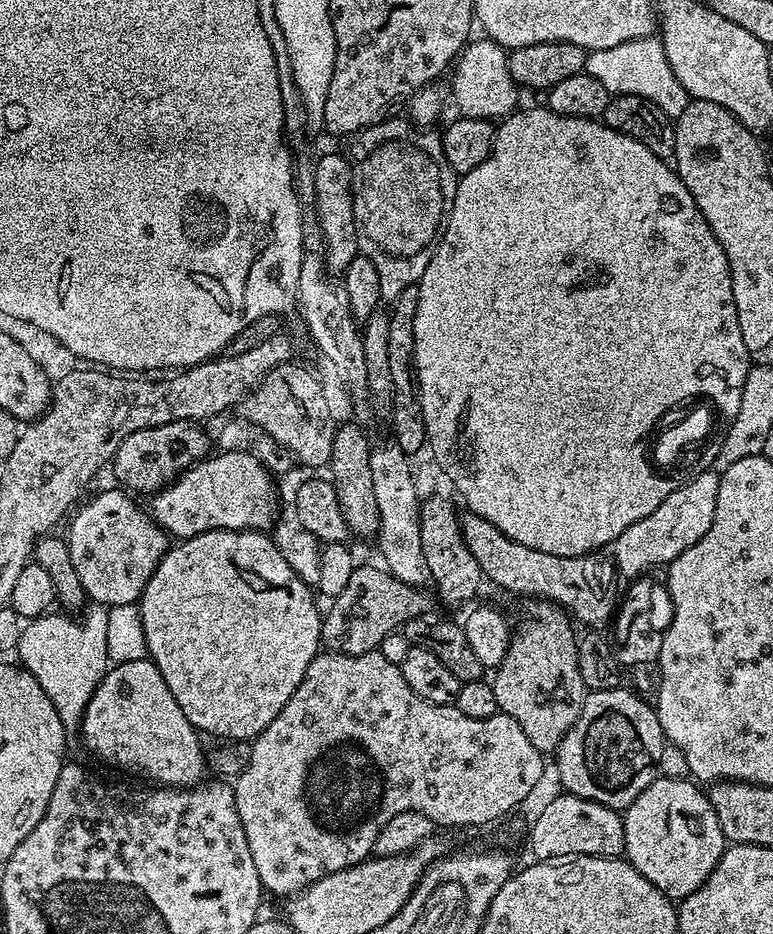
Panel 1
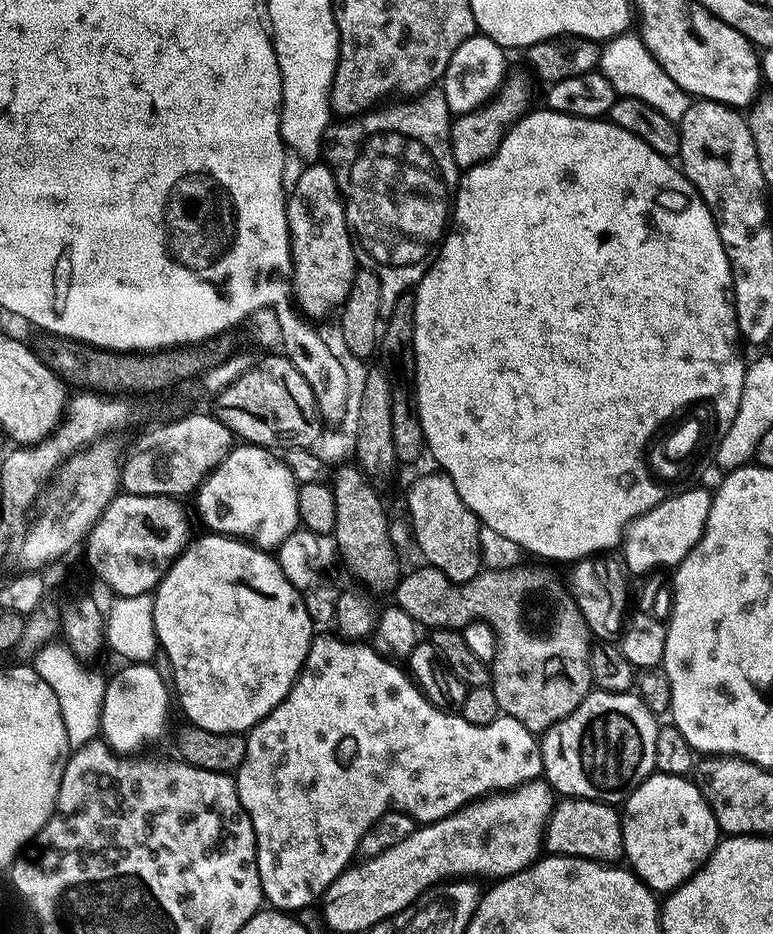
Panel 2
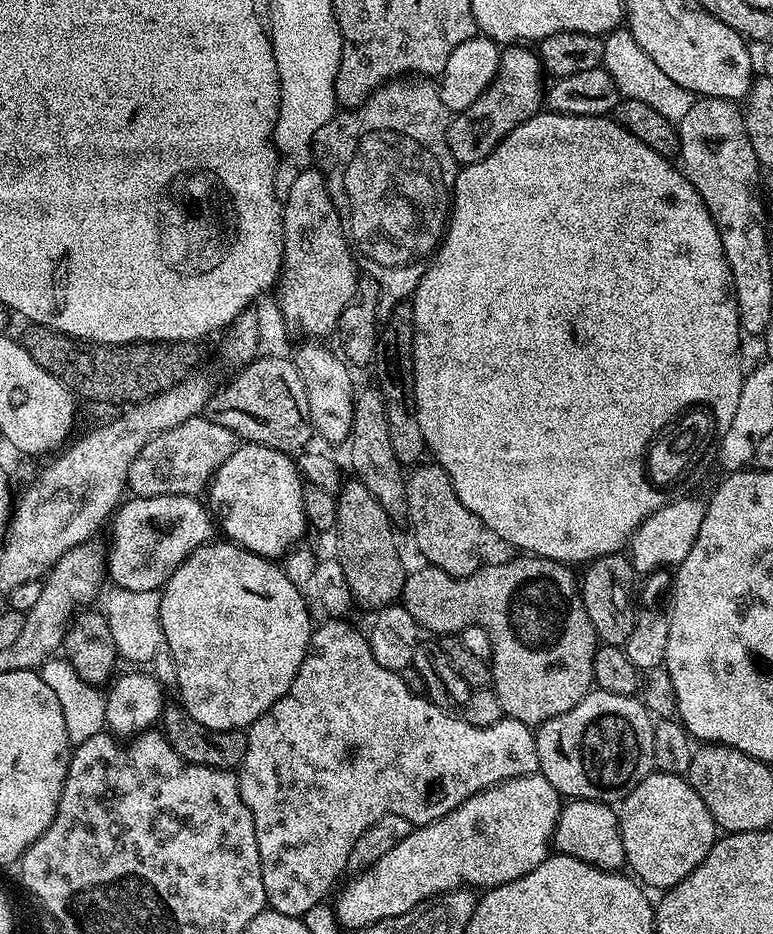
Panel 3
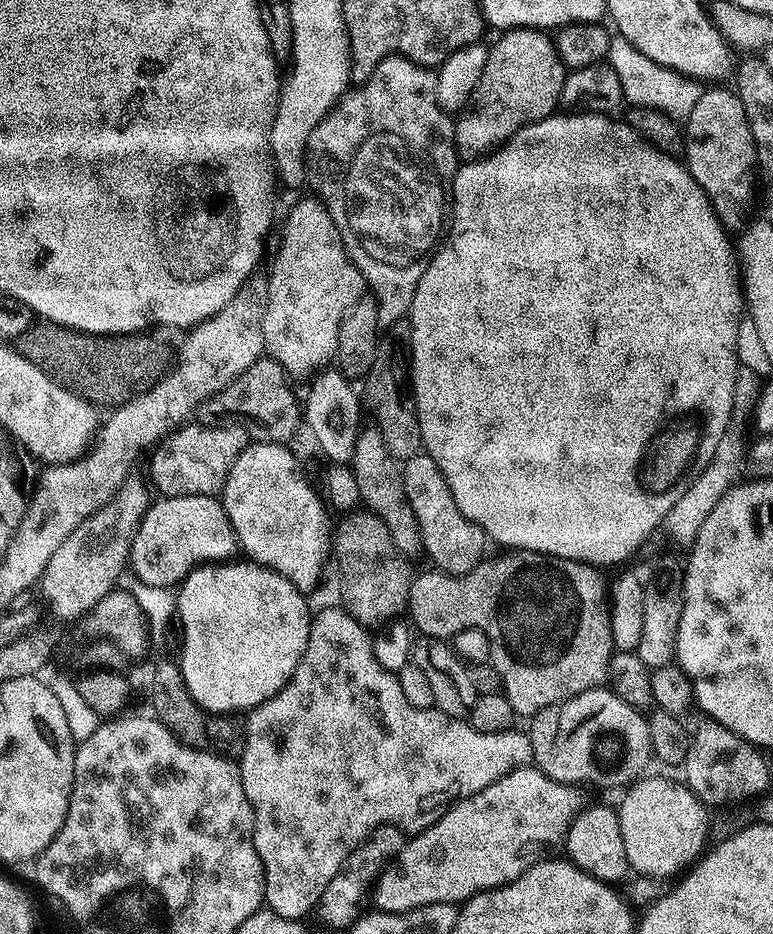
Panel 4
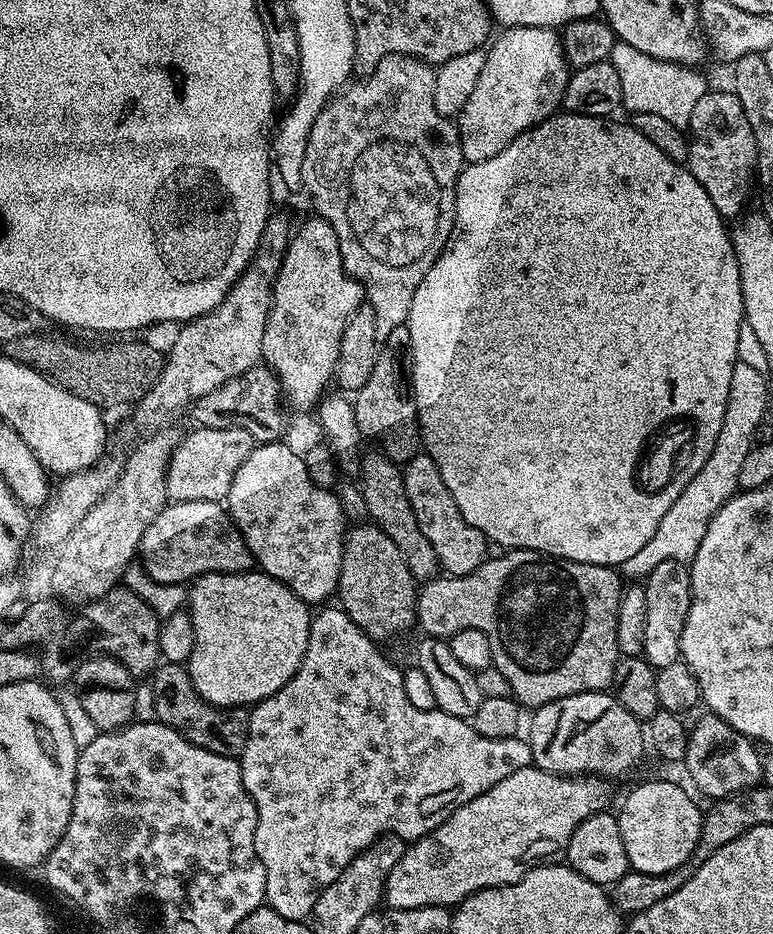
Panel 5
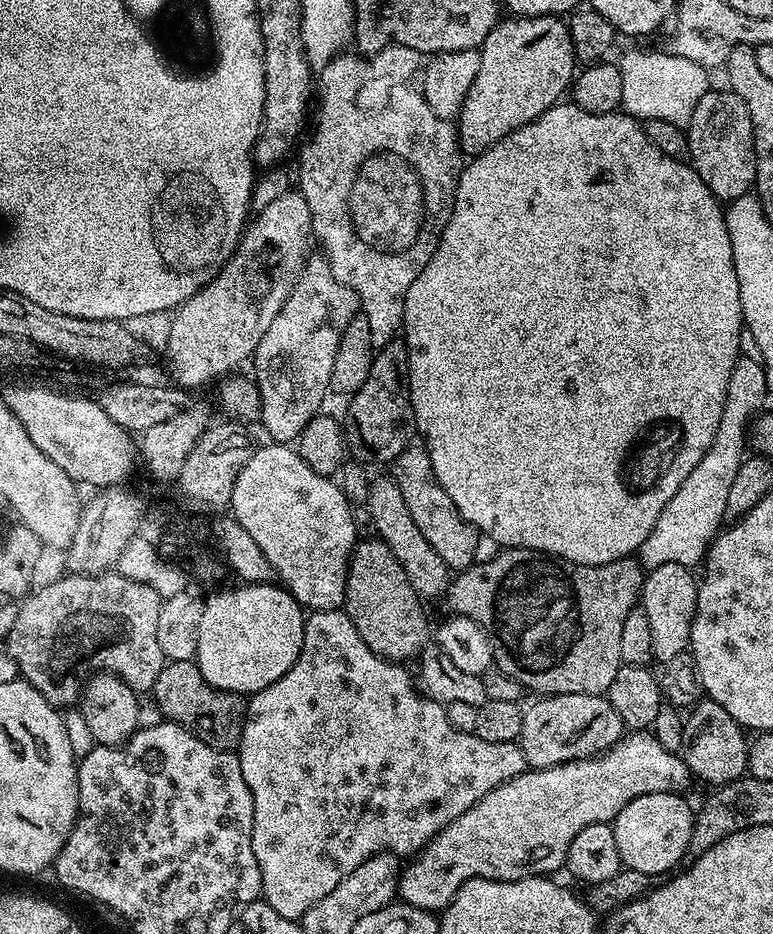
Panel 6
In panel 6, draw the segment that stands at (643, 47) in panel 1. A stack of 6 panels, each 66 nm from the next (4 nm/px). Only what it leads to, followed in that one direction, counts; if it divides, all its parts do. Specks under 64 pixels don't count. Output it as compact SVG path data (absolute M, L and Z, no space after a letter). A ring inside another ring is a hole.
M628 52L618 60L622 70L622 108L627 115L641 121L662 118L687 126L694 114L694 106L710 91L709 69L690 62L690 58L675 56L673 52Z

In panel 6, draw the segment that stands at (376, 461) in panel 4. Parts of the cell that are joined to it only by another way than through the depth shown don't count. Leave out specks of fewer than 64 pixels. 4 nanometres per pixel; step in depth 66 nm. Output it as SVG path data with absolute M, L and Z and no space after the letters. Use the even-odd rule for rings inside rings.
M391 478L385 480L371 481L370 499L367 501L367 507L372 510L372 524L376 527L375 535L383 540L386 546L394 554L394 558L400 560L400 564L406 570L406 578L410 586L425 601L431 602L447 593L450 585L450 570L446 562L442 562L438 550L426 542L422 535L422 530L418 530L418 525L414 522L410 510L406 510L406 501L402 499L402 490L398 490L396 481Z

